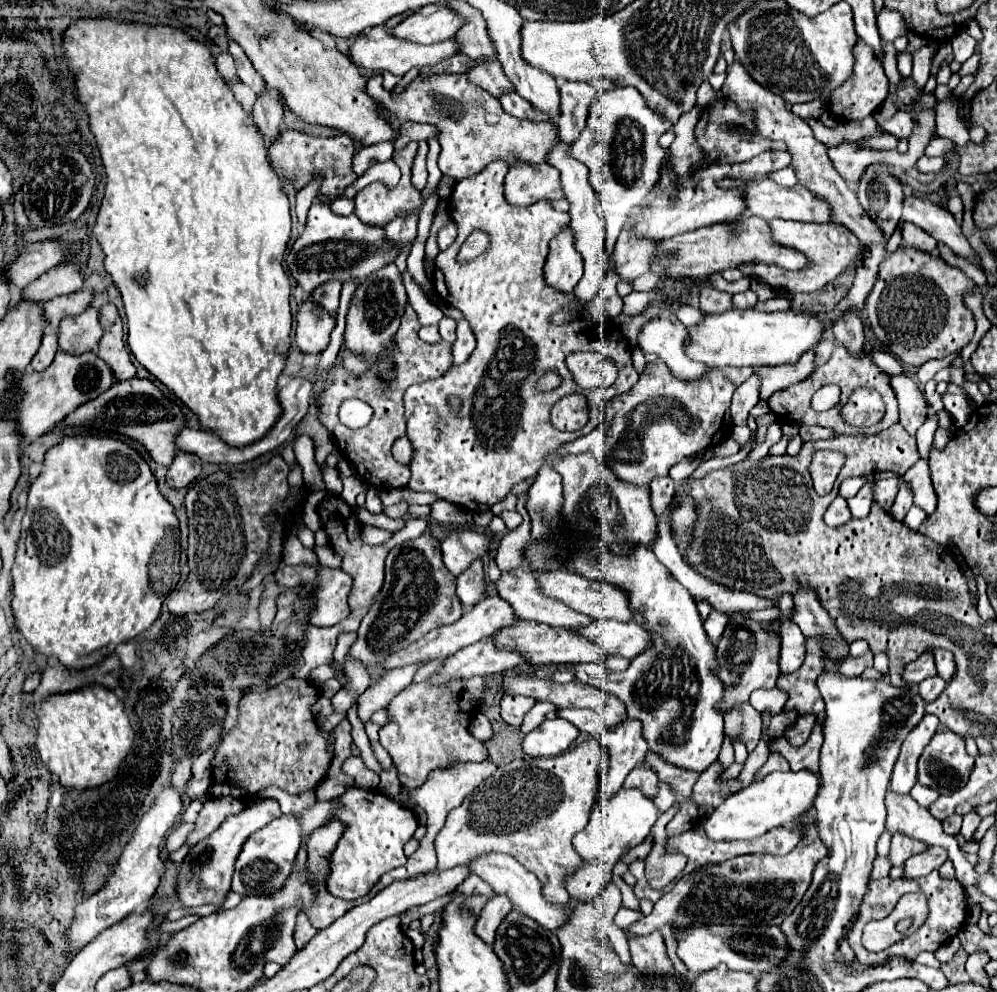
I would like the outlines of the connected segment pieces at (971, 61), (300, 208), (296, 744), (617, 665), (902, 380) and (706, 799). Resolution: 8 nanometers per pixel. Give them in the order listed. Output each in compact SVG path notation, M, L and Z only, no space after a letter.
M976 48L974 54L962 64L959 72L957 73L960 75L960 77L975 73L978 68L979 60L980 53L979 49Z
M316 178L316 180L312 180L308 186L304 186L300 192L298 192L298 196L296 196L296 218L298 218L298 224L300 224L300 228L306 224L306 214L308 214L308 208L312 206L312 202L314 202L314 198L316 198L316 192L318 192L318 188L320 188L320 178Z
M286 680L280 686L264 692L252 692L240 700L240 718L238 726L220 742L216 758L212 762L212 770L218 778L220 770L226 772L226 780L232 788L238 788L236 794L240 798L244 796L256 796L266 786L278 786L288 794L300 796L306 790L316 790L318 784L326 778L332 762L332 754L328 752L328 742L318 734L316 720L310 712L312 704L318 700L318 690L308 680Z
M606 656L606 658L604 658L604 666L606 666L608 670L614 670L614 672L626 670L628 664L630 664L630 660L628 660L628 658L620 658L620 656Z
M890 374L890 386L898 398L900 424L910 436L914 436L928 416L928 404L916 382L906 374Z
M716 760L712 766L708 766L708 770L704 770L700 774L700 778L696 780L694 790L692 790L692 796L694 796L696 804L708 804L708 806L716 808L722 802L720 800L720 792L722 794L730 794L730 792L736 792L740 788L740 780L738 778L722 782L720 780L722 772L724 772L724 766Z

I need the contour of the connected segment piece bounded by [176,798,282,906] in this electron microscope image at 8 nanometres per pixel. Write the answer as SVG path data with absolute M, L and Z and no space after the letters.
M266 798L266 800L260 800L254 806L248 806L240 814L234 814L214 834L200 840L182 862L182 870L180 870L180 876L178 876L176 898L184 906L202 906L202 904L222 906L222 902L226 898L226 892L230 890L230 880L232 880L232 874L234 874L234 862L236 862L244 842L248 840L250 834L264 828L268 822L280 818L280 814L282 812L280 812L278 800L276 798Z

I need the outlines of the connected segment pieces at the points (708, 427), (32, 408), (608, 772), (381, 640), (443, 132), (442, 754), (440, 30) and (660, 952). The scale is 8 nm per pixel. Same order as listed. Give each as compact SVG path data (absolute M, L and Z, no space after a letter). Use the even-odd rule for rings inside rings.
M656 360L656 362L652 362L652 364L646 364L644 372L640 374L640 378L638 378L638 382L632 386L632 390L628 390L626 394L620 394L620 396L612 398L612 400L606 404L606 412L616 412L614 418L612 418L612 422L610 422L610 428L608 428L608 432L606 432L606 464L616 472L618 478L622 478L622 480L626 480L626 482L632 482L632 484L650 484L650 480L656 478L656 476L668 476L668 470L670 470L676 462L680 462L682 458L694 456L694 454L698 454L698 452L702 452L702 450L706 450L706 448L710 448L710 446L720 444L726 436L716 436L716 434L718 434L720 430L726 434L726 430L732 426L732 418L730 418L730 400L732 400L732 394L734 394L734 390L736 390L752 372L754 372L752 368L716 368L716 370L710 370L708 374L704 374L704 376L702 376L700 380L696 380L696 382L678 382L678 378L668 370L668 366L666 366L662 360Z
M60 350L54 362L44 372L24 374L18 382L22 396L14 402L14 410L18 410L18 426L20 426L22 438L28 438L28 440L40 438L54 424L64 420L74 408L108 390L114 384L114 380L116 378L110 366L102 358L98 358L94 352L76 356Z
M632 718L614 726L608 734L600 736L598 742L608 750L608 758L604 760L604 766L600 766L600 790L596 794L596 800L600 802L604 798L612 798L612 794L622 788L628 772L644 760L648 744L642 738L640 722Z
M422 534L420 538L408 540L390 550L386 558L384 586L364 616L358 628L358 640L352 644L350 654L370 668L372 678L380 678L378 666L388 654L406 648L436 626L456 622L460 616L462 604L456 596L456 578L442 562L438 540L430 534Z
M438 74L426 78L418 76L400 94L384 90L382 78L372 76L366 90L402 122L412 120L438 126L438 142L441 146L438 166L443 175L457 181L479 173L494 160L504 160L508 166L512 166L516 160L524 164L544 164L548 150L556 146L554 122L532 122L506 114L498 98L468 82L468 74Z
M472 678L472 680L456 680L454 686L444 686L444 688L430 688L426 682L418 686L408 686L404 688L386 708L390 714L390 722L380 728L380 744L386 748L386 752L392 756L394 764L398 766L400 772L400 786L406 790L414 790L422 786L428 780L428 774L436 768L446 768L456 762L484 762L488 758L486 746L476 740L468 732L470 718L480 706L484 704L486 696L486 686L482 678Z
M424 6L404 22L394 26L392 34L408 42L434 44L452 38L462 24L464 20L448 10L448 6Z
M652 932L648 936L630 938L630 952L632 952L632 964L640 974L674 974L674 966L666 954L666 944L660 932Z

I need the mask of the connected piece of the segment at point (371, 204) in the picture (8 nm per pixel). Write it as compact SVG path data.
M408 142L404 150L394 154L396 164L402 168L400 184L394 190L388 190L382 182L372 182L356 194L354 214L362 222L384 226L388 220L396 218L400 212L418 208L422 204L420 192L410 184L410 174L412 174L410 168L416 156L416 148L418 148L416 142Z

